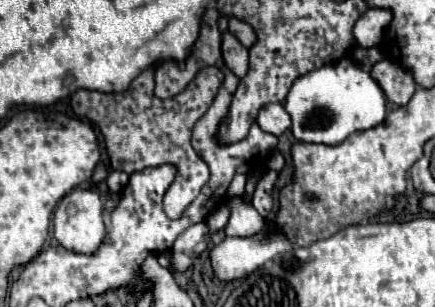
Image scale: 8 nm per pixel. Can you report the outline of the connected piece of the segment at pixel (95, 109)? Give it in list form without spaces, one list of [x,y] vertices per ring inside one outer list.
[[[153,63],[151,67],[141,71],[131,81],[129,89],[123,93],[101,93],[101,91],[79,89],[71,95],[71,109],[77,117],[99,127],[99,131],[103,133],[107,155],[113,169],[125,171],[131,175],[139,169],[157,167],[161,163],[177,165],[179,169],[177,179],[173,181],[171,189],[167,191],[167,197],[163,199],[165,213],[171,219],[175,219],[199,195],[201,187],[209,179],[207,165],[197,157],[197,153],[191,147],[191,129],[195,121],[213,103],[213,97],[217,95],[217,89],[223,81],[223,73],[217,67],[205,67],[195,75],[191,85],[187,85],[187,89],[181,91],[179,95],[163,101],[163,99],[157,99],[153,93],[153,107],[151,107],[153,75],[157,67],[159,63]]]

